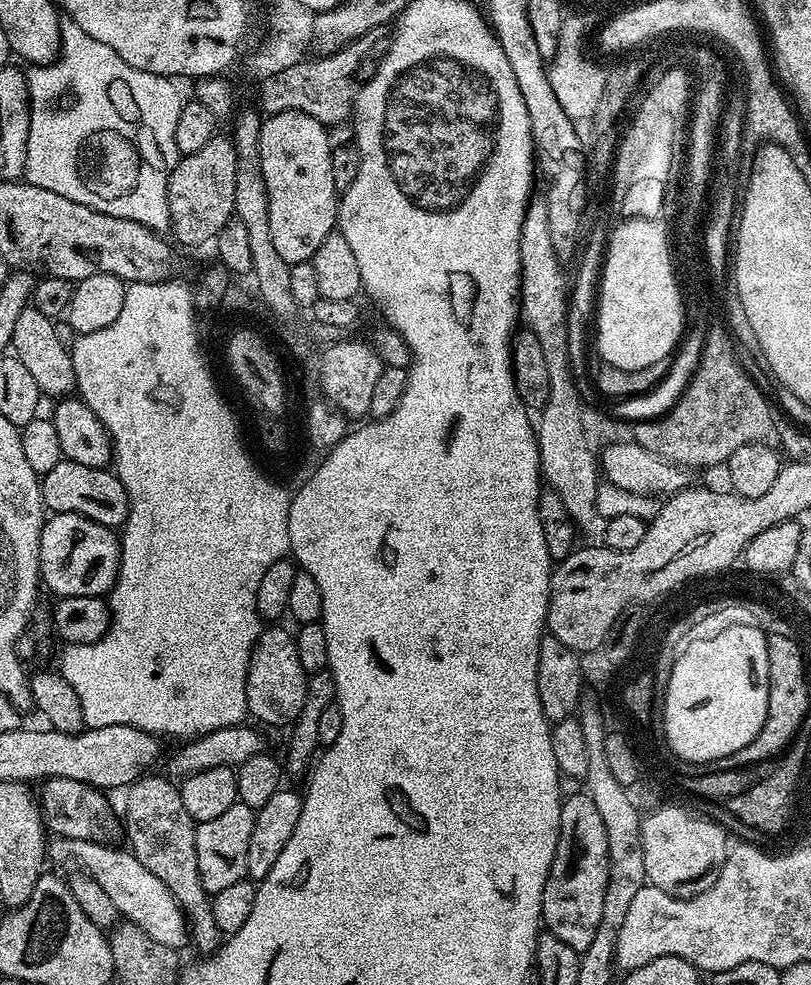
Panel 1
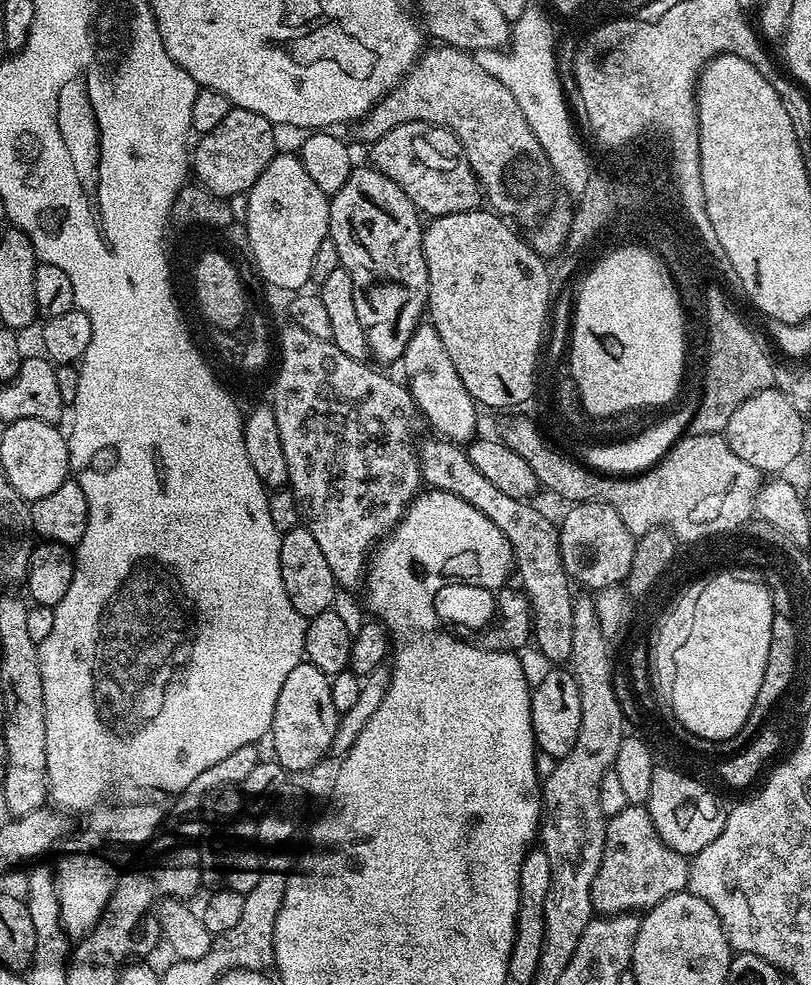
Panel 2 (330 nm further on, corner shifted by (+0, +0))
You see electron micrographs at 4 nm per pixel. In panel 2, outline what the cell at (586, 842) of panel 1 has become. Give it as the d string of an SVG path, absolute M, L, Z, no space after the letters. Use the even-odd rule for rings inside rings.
M629 804L618 814L607 817L604 826L604 853L598 866L598 872L592 883L592 910L601 917L616 916L620 913L639 913L662 902L676 892L682 892L688 886L689 857L678 854L658 838L654 822L647 807L643 804Z

